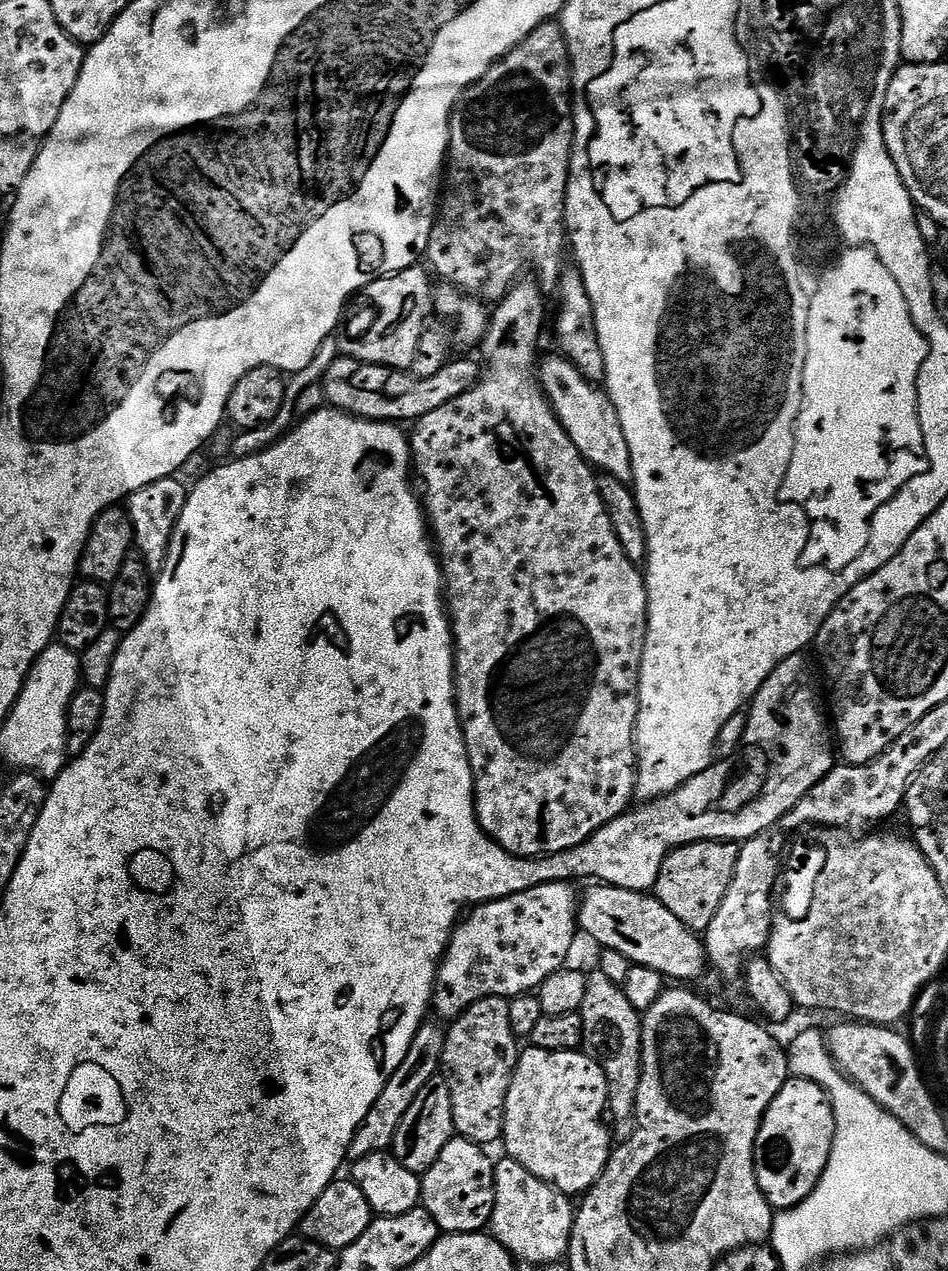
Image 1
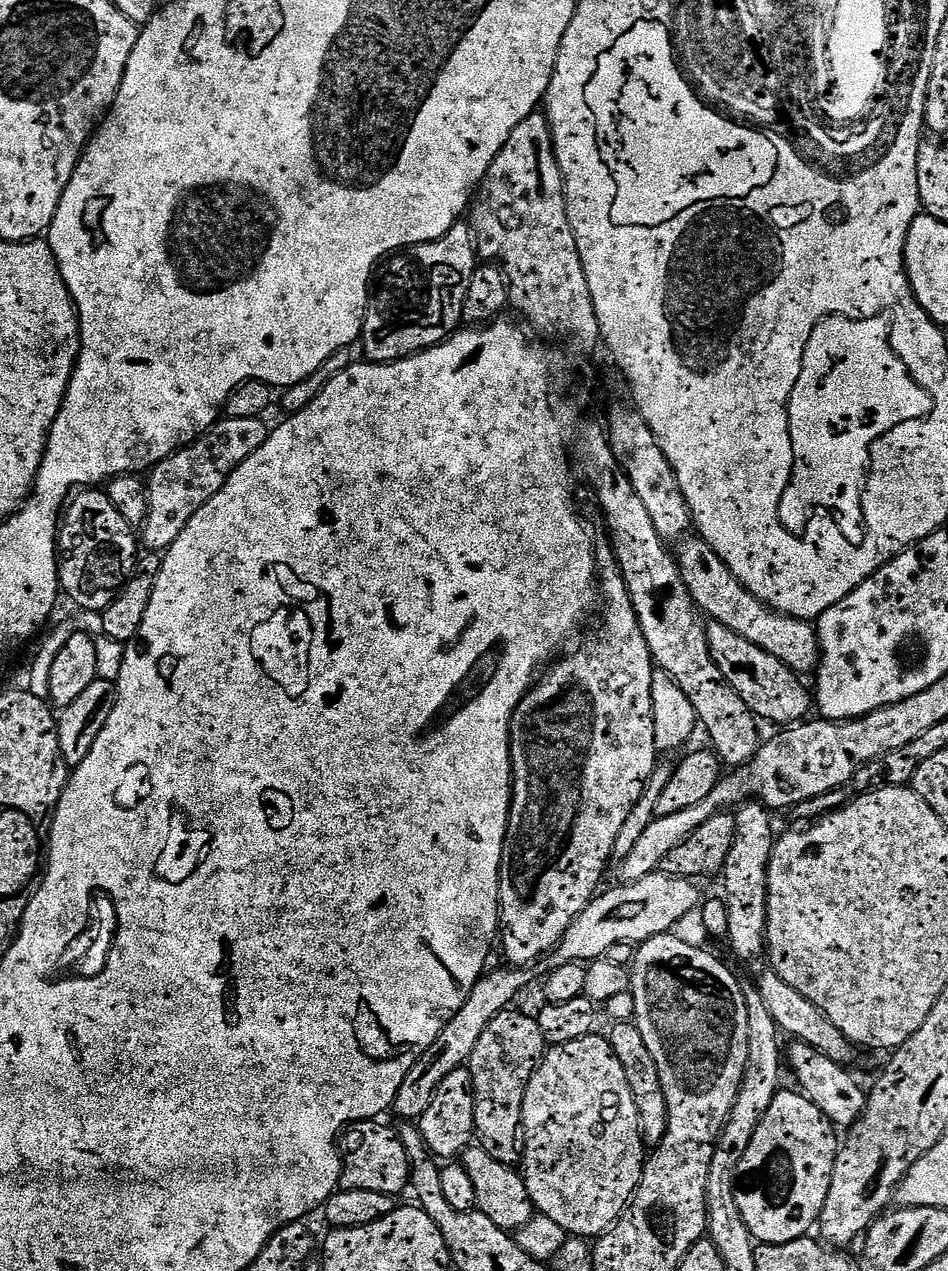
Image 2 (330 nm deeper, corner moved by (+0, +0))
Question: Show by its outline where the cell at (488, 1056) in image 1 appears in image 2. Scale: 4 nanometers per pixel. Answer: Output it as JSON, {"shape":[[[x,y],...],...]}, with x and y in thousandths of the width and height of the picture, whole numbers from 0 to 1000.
{"shape":[[[533,795],[515,806],[501,825],[502,843],[507,847],[502,853],[502,887],[504,897],[525,911],[547,913],[555,906],[555,869],[557,858],[570,844],[574,833],[582,827],[583,817],[573,805],[564,806],[549,796]]]}

